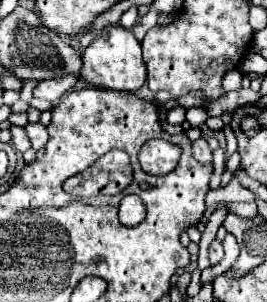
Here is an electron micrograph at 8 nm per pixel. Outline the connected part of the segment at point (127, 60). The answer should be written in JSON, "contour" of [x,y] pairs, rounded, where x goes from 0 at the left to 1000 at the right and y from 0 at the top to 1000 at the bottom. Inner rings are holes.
{"contour":[[[461,86],[423,93],[416,106],[371,119],[356,139],[341,139],[311,172],[311,232],[303,252],[371,291],[416,291],[416,298],[468,298],[468,305],[513,305],[543,265],[551,232],[528,179],[528,139],[506,126],[506,113]]]}

